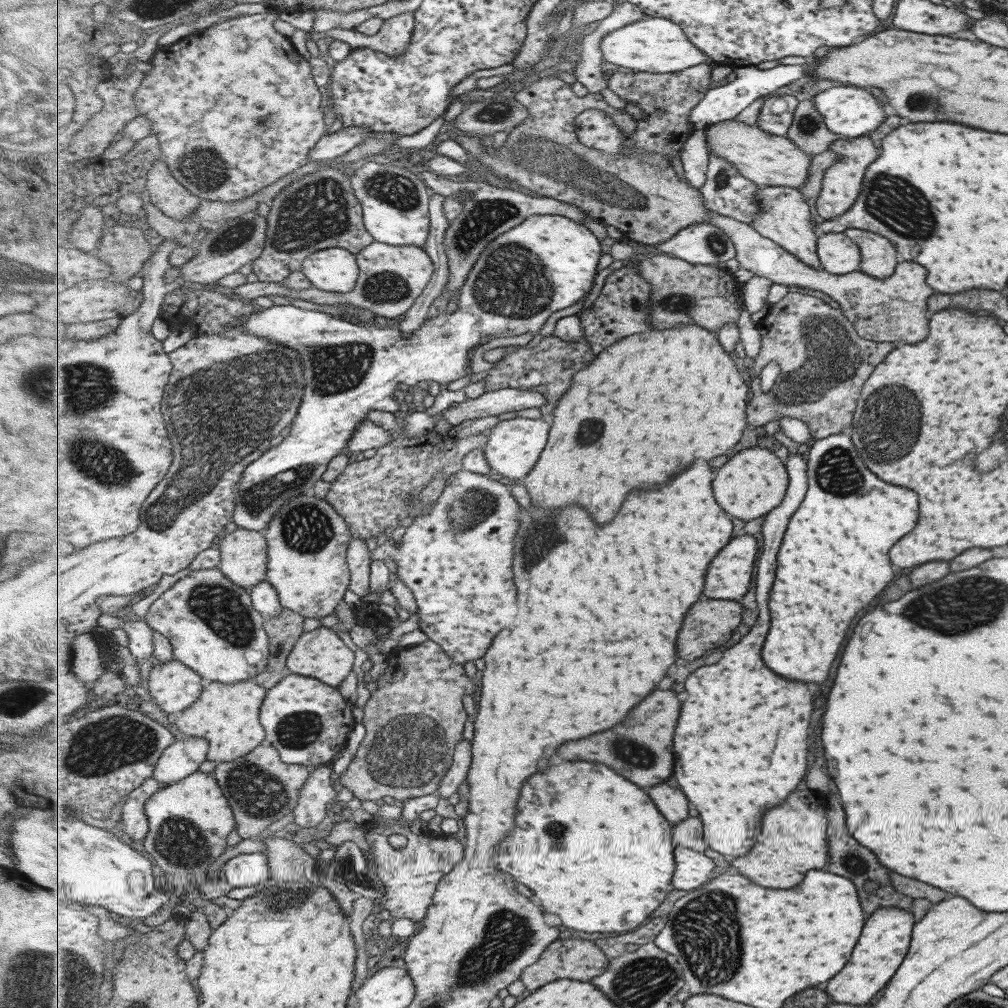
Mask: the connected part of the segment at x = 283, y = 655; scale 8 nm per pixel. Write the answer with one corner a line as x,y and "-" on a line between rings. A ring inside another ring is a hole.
283,608
283,611
283,615
278,618
265,616
265,630
269,633
271,656
267,670
261,672
255,679
267,690
277,686
277,683
292,673
288,666
288,657
305,633
303,630
305,616
289,608

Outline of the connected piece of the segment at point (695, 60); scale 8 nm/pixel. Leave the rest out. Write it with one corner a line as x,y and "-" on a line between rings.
651,17
609,32
599,42
603,58
612,64
644,73
673,73
708,63
705,51
695,46
679,23
667,18

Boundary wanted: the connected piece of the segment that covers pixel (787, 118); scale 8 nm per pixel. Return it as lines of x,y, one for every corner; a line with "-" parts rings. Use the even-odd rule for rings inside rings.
781,93
776,97
765,98
757,126
770,134
787,137
794,124
799,102
795,96

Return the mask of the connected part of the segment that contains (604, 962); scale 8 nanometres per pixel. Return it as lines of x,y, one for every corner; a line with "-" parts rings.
559,940
549,949
543,952
543,958
523,974
523,980
531,992
537,992
541,986
561,980
561,978
571,978
571,980
583,980
589,982
595,976
601,976
609,966
609,957
603,954
603,949
599,948
591,940

